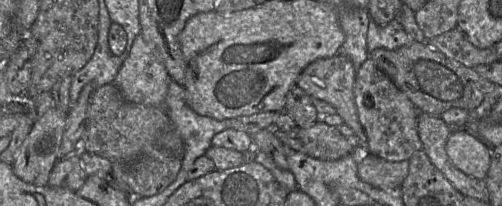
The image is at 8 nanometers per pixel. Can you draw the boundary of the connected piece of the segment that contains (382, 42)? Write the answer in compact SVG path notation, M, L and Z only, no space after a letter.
M394 18L384 26L378 26L370 20L367 32L367 49L395 50L411 42L402 25Z

